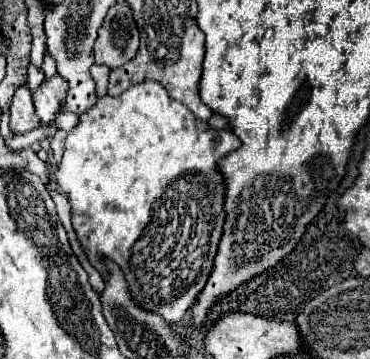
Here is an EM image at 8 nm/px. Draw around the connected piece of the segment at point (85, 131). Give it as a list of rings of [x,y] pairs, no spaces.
[[[143,81],[143,83],[131,85],[119,97],[111,97],[111,95],[99,97],[97,103],[89,111],[79,115],[79,123],[67,135],[67,147],[65,147],[65,153],[63,153],[59,167],[55,171],[55,181],[57,181],[59,189],[69,197],[71,215],[73,215],[71,221],[73,221],[73,229],[75,229],[77,241],[81,243],[83,253],[87,255],[89,263],[103,277],[107,277],[107,271],[103,267],[103,259],[111,259],[115,265],[119,265],[119,269],[123,271],[123,275],[129,283],[129,293],[131,293],[133,301],[137,301],[137,305],[141,309],[161,315],[169,325],[179,323],[183,319],[183,315],[193,305],[195,297],[201,293],[201,289],[207,283],[207,277],[211,273],[213,259],[217,255],[217,245],[219,245],[219,239],[221,239],[221,233],[223,233],[223,221],[225,221],[225,211],[223,211],[225,187],[223,187],[223,177],[217,169],[217,161],[223,155],[235,151],[237,145],[241,145],[241,141],[229,129],[225,129],[225,131],[211,129],[205,121],[193,117],[193,113],[185,105],[181,105],[179,101],[173,101],[169,97],[169,93],[165,93],[163,85],[157,85],[153,81]]]

